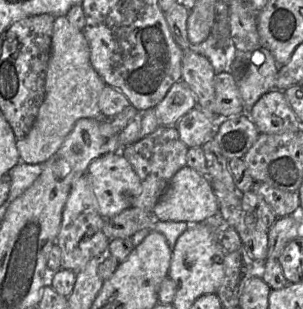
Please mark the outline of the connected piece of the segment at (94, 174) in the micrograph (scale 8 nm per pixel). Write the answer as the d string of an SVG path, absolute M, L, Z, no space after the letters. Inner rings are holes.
M120 151L107 153L93 160L87 176L97 200L101 216L113 217L132 207L141 192L141 182Z

